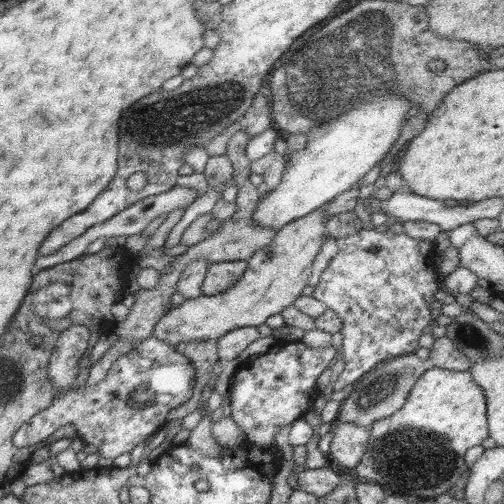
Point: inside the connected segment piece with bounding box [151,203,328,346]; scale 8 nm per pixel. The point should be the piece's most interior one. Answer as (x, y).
(275, 275)

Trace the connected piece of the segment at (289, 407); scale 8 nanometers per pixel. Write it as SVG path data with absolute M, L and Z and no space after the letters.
M277 341L265 353L259 354L259 357L248 368L241 368L239 371L236 371L229 393L230 417L246 435L246 442L255 446L269 446L273 442L273 436L277 434L280 428L303 416L307 408L312 406L313 398L318 393L314 385L317 376L330 366L329 360L338 357L338 355L339 350L335 349L332 345L317 352L301 343L301 341L291 343Z

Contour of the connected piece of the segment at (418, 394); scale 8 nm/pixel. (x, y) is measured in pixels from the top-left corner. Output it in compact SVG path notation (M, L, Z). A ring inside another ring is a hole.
M431 366L413 383L402 407L373 422L363 457L353 468L355 474L381 485L387 495L437 497L446 493L467 470L463 456L467 448L488 437L486 400L483 391L471 380L469 371L454 371Z

